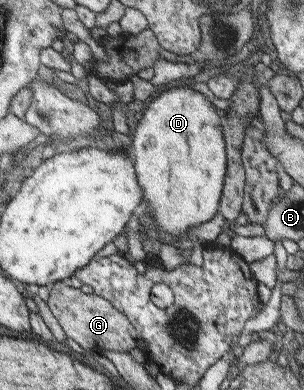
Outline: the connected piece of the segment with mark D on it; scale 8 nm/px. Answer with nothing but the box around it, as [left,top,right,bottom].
[131,86,226,237]

